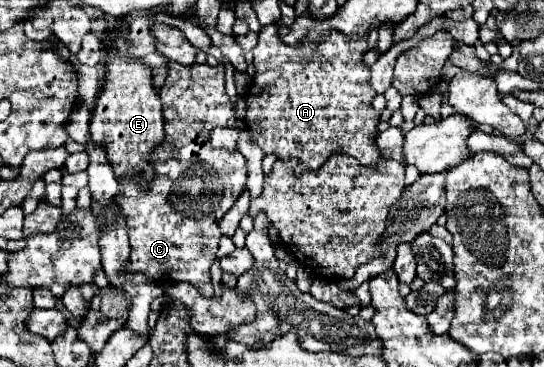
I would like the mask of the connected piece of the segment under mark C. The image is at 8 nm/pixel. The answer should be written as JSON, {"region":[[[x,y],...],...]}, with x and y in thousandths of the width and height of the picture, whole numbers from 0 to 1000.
{"region":[[[309,172],[309,215],[305,232],[294,237],[298,270],[298,308],[301,319],[301,384],[283,401],[276,417],[276,444],[283,455],[283,482],[268,493],[257,477],[221,482],[217,488],[217,531],[210,537],[210,564],[232,597],[235,646],[239,646],[239,706],[224,728],[224,744],[261,744],[272,760],[313,777],[327,766],[353,771],[375,809],[393,798],[386,766],[386,722],[397,706],[401,657],[404,657],[404,619],[401,602],[412,580],[430,559],[438,526],[452,504],[452,439],[441,411],[393,411],[386,406],[382,362],[397,341],[430,341],[434,319],[426,302],[426,281],[412,248],[412,183],[408,177],[349,177],[335,183],[327,172]]]}

